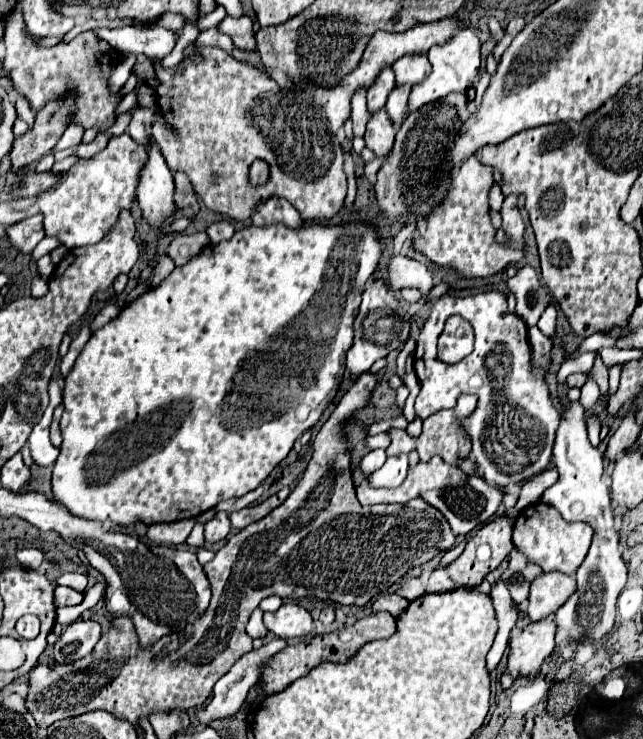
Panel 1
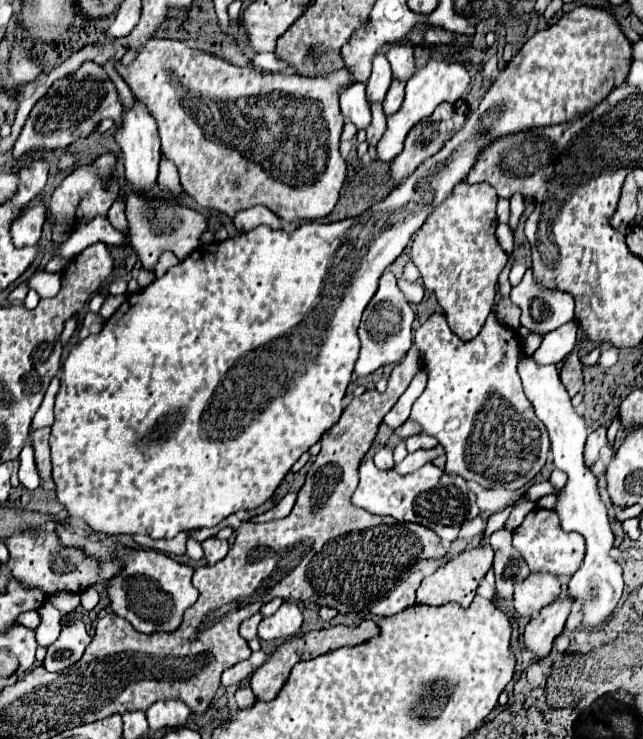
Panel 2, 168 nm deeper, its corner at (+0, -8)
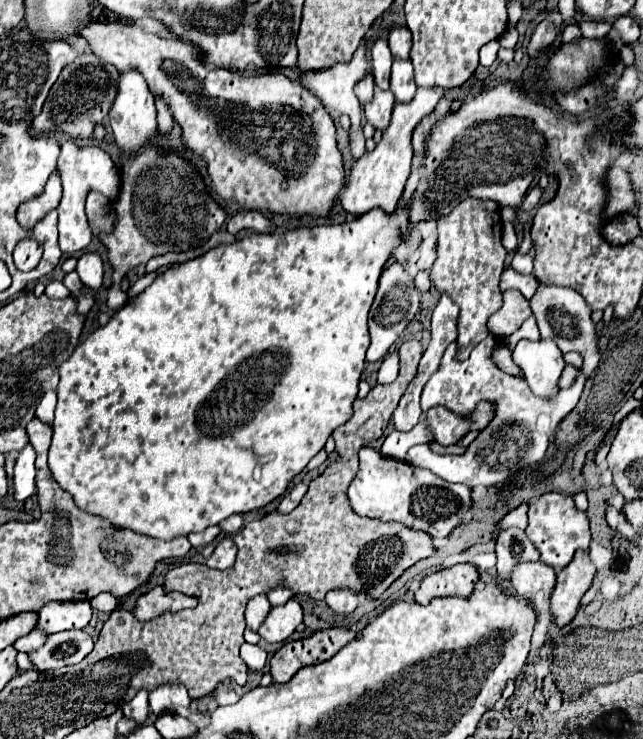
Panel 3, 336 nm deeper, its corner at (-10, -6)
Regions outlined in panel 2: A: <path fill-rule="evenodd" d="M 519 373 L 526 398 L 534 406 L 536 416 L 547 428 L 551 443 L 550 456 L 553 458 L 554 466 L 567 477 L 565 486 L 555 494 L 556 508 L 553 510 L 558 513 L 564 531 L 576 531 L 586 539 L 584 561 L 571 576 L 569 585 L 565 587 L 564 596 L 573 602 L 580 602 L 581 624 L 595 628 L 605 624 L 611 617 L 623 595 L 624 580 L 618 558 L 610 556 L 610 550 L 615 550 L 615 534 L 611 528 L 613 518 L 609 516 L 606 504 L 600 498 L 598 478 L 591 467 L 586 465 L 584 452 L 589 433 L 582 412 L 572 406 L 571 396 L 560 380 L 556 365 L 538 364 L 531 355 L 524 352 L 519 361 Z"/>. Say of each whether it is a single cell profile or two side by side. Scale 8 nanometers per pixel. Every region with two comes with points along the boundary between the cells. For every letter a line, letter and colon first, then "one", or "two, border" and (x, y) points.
A: one

